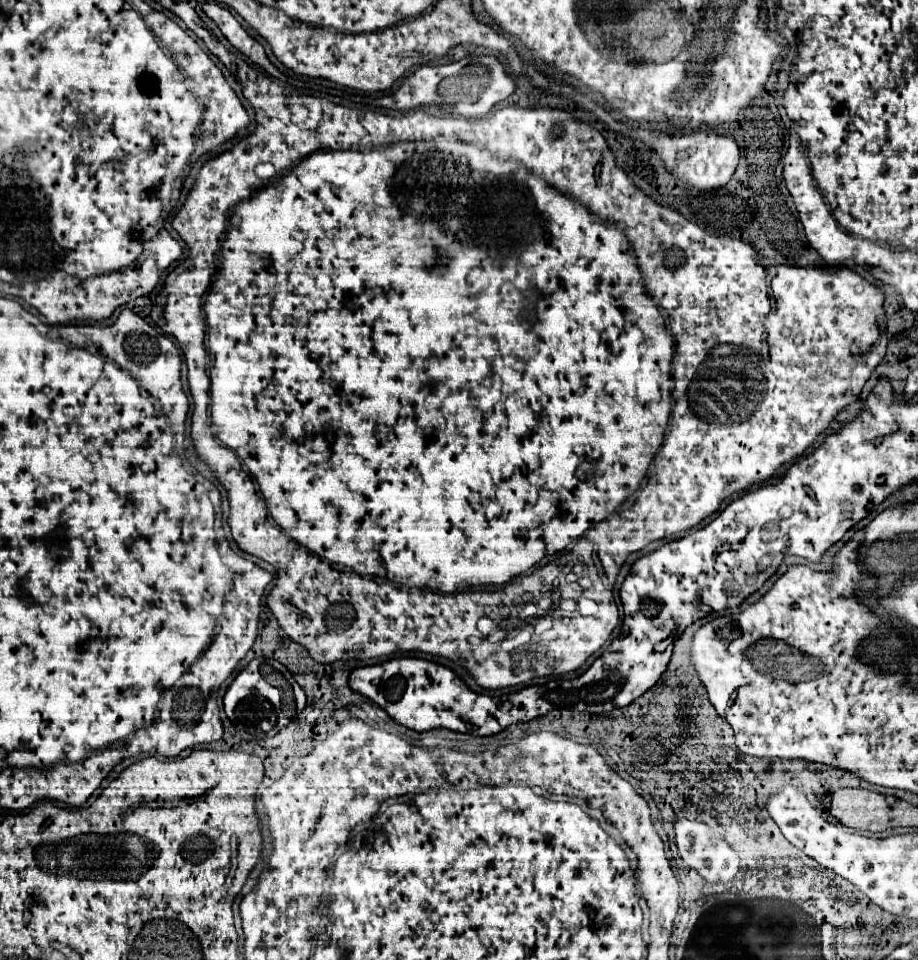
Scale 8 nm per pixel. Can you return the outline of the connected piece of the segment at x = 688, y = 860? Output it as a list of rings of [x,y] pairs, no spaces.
[[[677,819],[675,821],[675,841],[677,841],[679,857],[685,861],[685,865],[695,869],[709,883],[729,883],[735,879],[735,875],[741,869],[739,867],[741,859],[737,851],[723,837],[719,837],[715,829],[711,829],[707,823]]]

